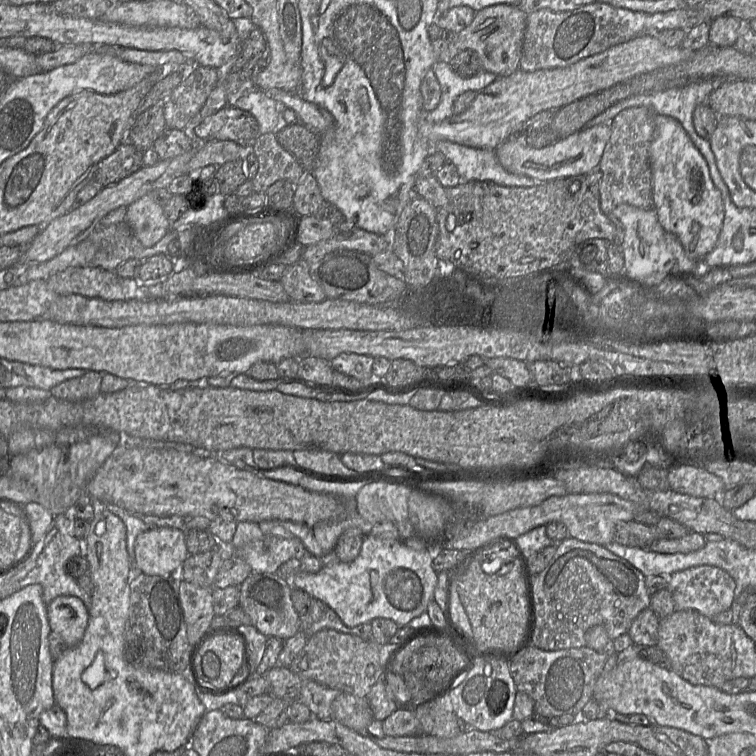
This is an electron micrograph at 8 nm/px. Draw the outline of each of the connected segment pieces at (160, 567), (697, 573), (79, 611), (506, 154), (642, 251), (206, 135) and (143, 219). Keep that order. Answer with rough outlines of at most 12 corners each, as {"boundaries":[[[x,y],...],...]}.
{"boundaries":[[[151,527],[134,544],[134,568],[169,577],[189,556],[185,532]],[[702,565],[669,578],[675,611],[709,619],[738,595],[724,570]],[[75,596],[47,605],[50,630],[67,647],[83,639],[89,613]],[[612,120],[540,149],[513,136],[495,154],[543,181],[599,168]],[[628,204],[624,272],[659,283],[676,264],[656,209]],[[228,104],[194,131],[205,141],[250,146],[259,125],[250,112]],[[152,194],[127,207],[126,223],[145,247],[171,223]]]}

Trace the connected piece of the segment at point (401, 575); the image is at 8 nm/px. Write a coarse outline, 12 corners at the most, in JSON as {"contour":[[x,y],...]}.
{"contour":[[365,535],[291,586],[348,627],[426,612],[433,550]]}

